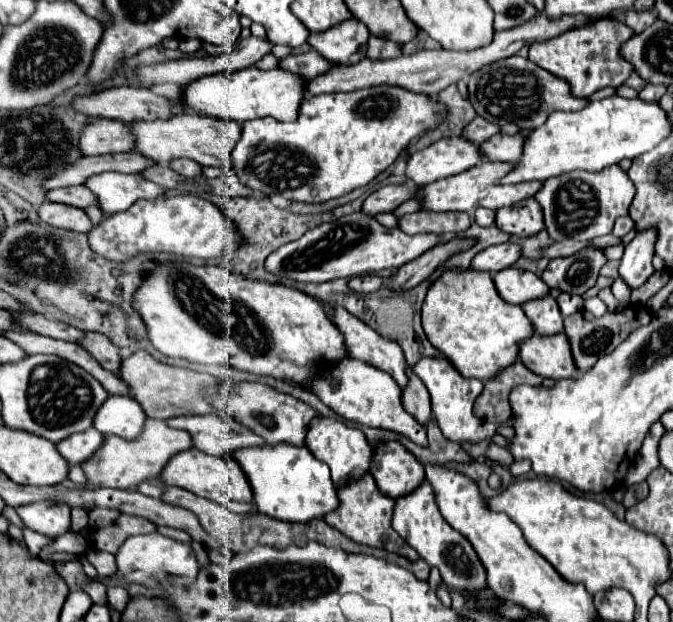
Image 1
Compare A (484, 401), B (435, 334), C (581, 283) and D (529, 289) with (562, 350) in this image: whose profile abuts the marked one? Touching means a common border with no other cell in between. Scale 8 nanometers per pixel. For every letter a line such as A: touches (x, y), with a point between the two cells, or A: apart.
A: touches (529, 369)
B: touches (521, 343)
C: apart
D: apart

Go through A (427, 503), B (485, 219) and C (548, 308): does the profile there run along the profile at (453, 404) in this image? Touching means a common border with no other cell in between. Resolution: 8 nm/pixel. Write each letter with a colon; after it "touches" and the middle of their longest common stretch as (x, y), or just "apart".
A: apart
B: apart
C: apart

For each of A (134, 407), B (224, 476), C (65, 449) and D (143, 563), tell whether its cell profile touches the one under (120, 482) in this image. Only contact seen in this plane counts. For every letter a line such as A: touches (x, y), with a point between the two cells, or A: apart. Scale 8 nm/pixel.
A: touches (127, 439)
B: touches (171, 459)
C: touches (96, 452)
D: apart

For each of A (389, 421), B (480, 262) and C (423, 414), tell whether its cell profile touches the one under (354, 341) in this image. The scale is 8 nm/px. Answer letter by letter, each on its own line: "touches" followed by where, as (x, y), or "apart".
A: touches (377, 368)
B: apart
C: touches (408, 378)

